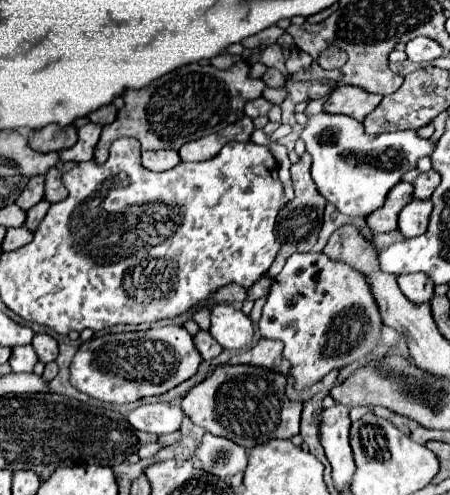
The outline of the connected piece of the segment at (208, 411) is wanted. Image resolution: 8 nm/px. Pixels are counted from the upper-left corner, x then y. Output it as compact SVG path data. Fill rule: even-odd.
M223 364L187 392L187 396L181 400L181 408L197 426L203 426L207 432L251 448L257 446L257 442L267 442L271 438L291 438L299 434L303 404L291 402L285 394L285 386L287 376L281 372L249 364Z

